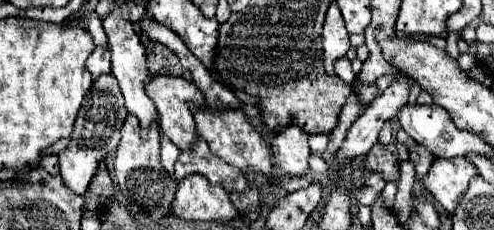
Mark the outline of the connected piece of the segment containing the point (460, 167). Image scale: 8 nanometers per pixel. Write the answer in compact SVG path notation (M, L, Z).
M436 158L424 176L424 186L440 206L452 214L452 210L456 210L456 202L460 202L474 176L478 176L478 170L468 162L468 158Z

